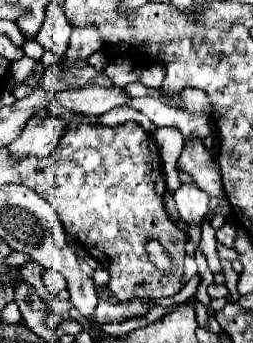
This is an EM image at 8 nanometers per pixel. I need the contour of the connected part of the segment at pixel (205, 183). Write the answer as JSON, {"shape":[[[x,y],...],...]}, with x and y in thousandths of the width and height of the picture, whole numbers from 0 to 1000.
{"shape":[[[767,405],[759,423],[727,429],[704,475],[719,481],[719,493],[735,504],[751,504],[767,516],[775,539],[798,557],[814,557],[830,569],[854,569],[854,574],[885,569],[862,475],[854,475],[854,464],[830,452],[830,440],[791,411]]]}

